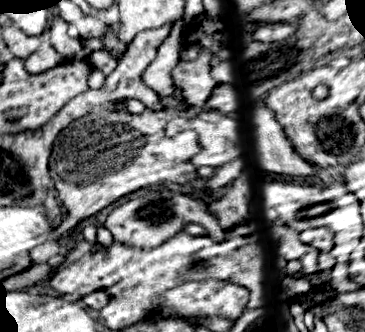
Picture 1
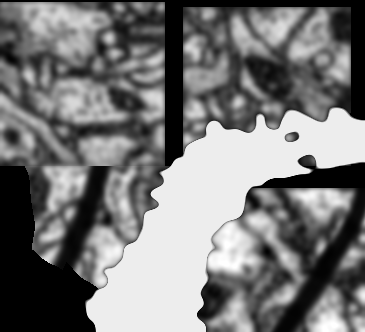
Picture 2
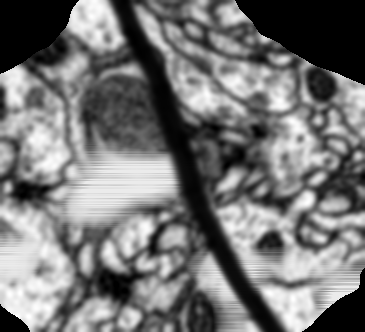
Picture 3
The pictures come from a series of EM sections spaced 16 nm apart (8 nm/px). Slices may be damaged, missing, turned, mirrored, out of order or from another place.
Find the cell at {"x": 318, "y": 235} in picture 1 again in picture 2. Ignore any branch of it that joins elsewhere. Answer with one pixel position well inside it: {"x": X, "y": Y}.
{"x": 142, "y": 78}

